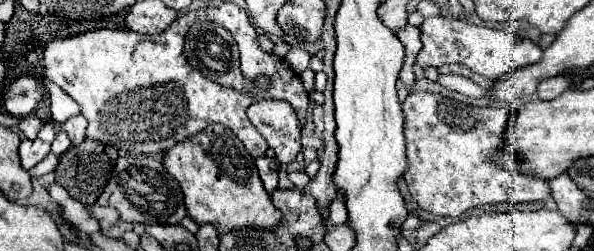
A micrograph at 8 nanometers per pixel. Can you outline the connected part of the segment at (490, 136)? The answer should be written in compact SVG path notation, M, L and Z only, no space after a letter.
M412 92L404 100L408 170L404 180L420 210L442 218L458 218L466 210L484 204L540 202L550 196L546 178L512 174L492 162L496 150L504 148L512 110L468 106L432 92Z

